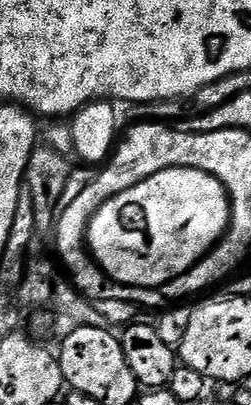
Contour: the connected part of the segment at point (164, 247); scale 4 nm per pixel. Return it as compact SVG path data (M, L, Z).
M171 168L110 198L110 202L106 202L106 206L102 206L102 210L98 210L88 223L88 247L91 259L100 265L108 279L117 280L128 288L159 289L193 268L209 250L215 248L231 223L228 195L218 178L193 168Z

